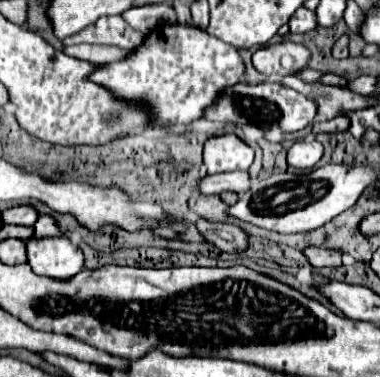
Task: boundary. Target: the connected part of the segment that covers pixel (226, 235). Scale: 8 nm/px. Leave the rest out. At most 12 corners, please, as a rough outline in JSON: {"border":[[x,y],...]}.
{"border":[[201,218],[197,228],[221,252],[245,252],[241,226]]}

